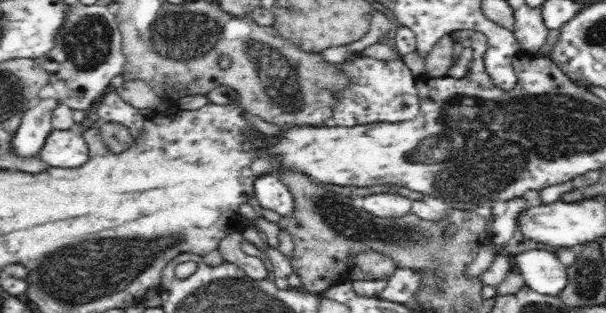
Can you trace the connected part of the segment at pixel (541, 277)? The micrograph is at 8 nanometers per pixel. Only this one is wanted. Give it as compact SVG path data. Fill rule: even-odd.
M533 249L512 256L512 268L519 271L525 284L539 294L558 296L567 286L567 267L563 265L554 251Z

